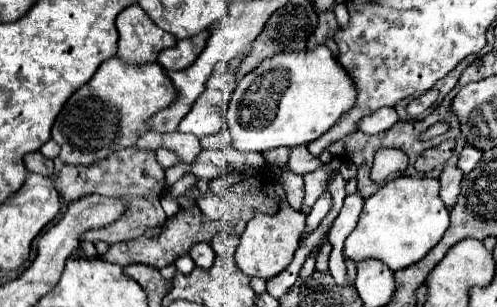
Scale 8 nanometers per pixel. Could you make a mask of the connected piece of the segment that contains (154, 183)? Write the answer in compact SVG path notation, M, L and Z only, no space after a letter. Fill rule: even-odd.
M125 148L91 166L63 166L59 176L55 178L55 186L63 194L63 198L67 198L69 202L89 194L108 196L109 188L121 188L119 192L131 200L131 206L125 212L125 216L121 216L113 226L105 226L101 230L89 230L81 236L81 240L89 240L89 242L103 240L107 244L115 244L115 242L143 236L145 230L163 226L167 222L167 216L159 204L163 180L165 180L165 172L161 172L161 168L157 166L155 152L147 152L147 150L141 152L141 150Z

